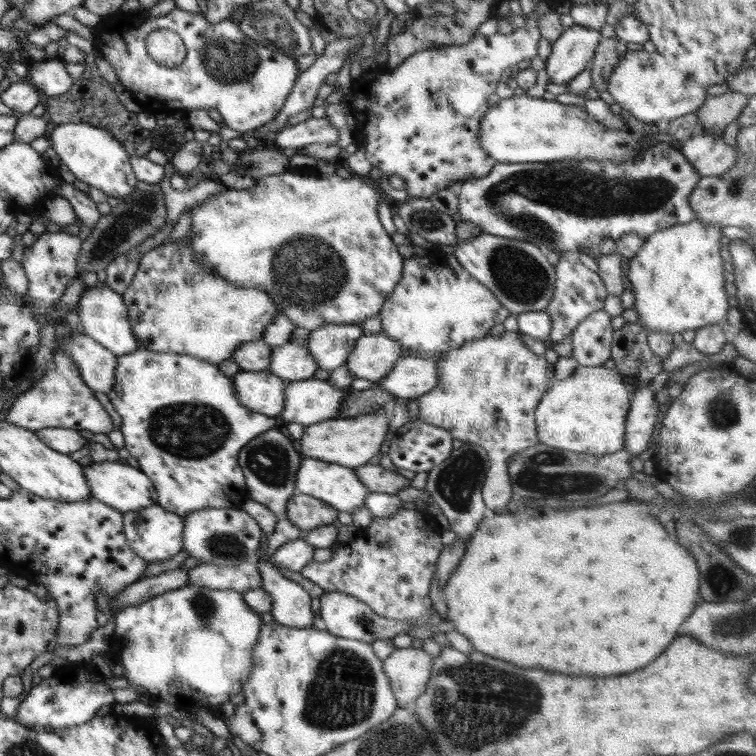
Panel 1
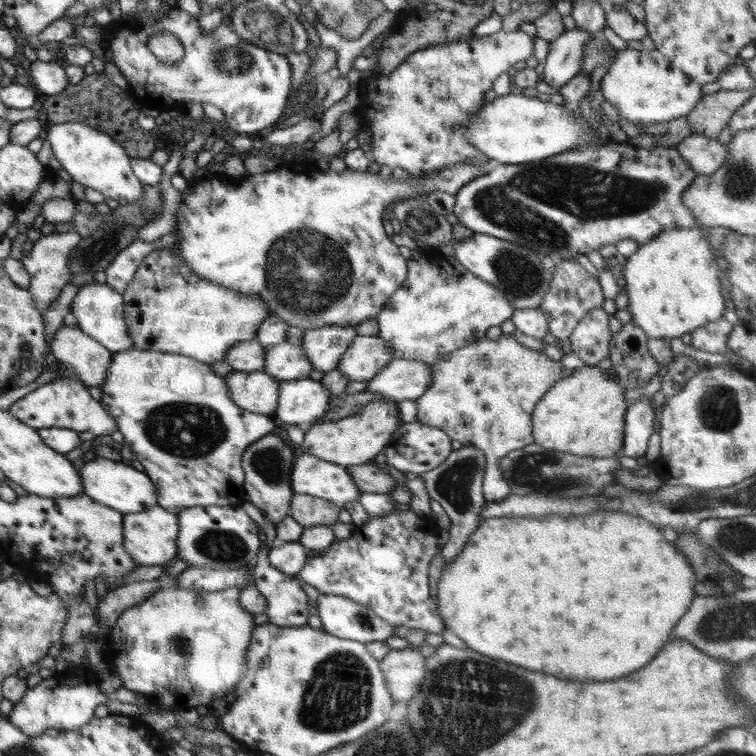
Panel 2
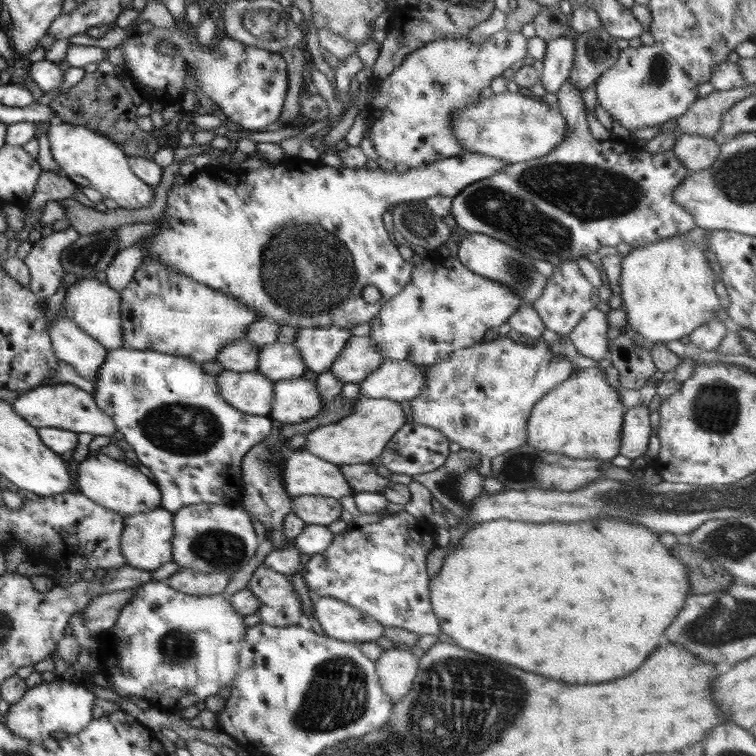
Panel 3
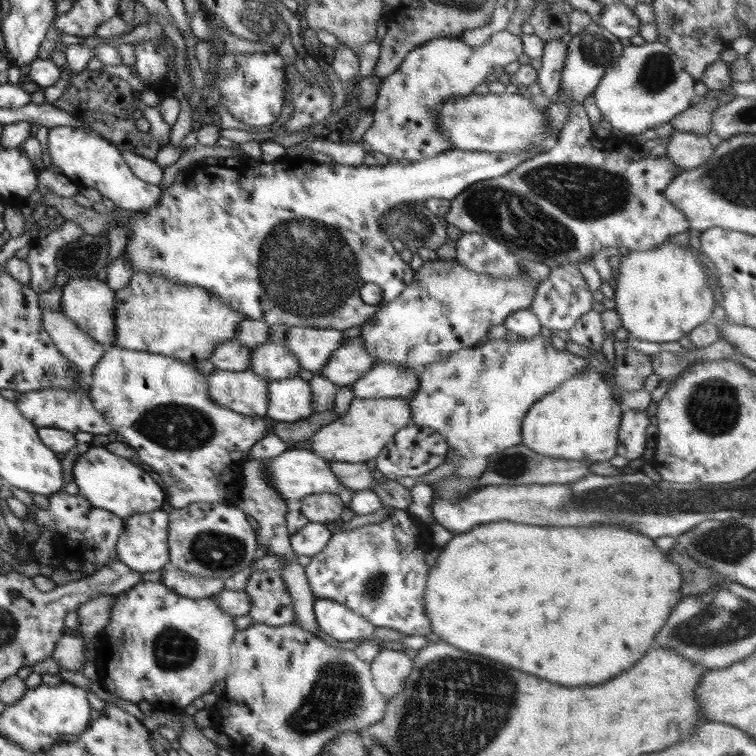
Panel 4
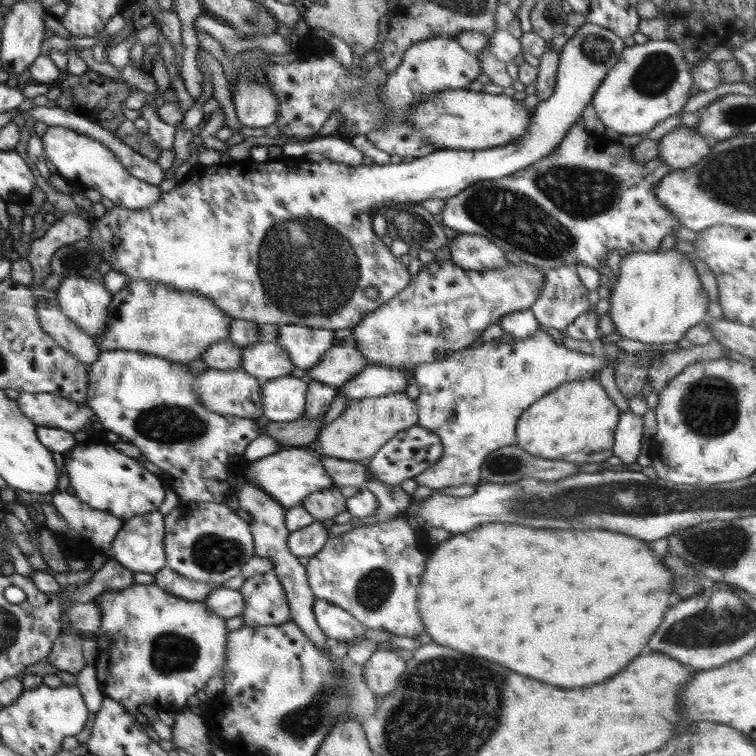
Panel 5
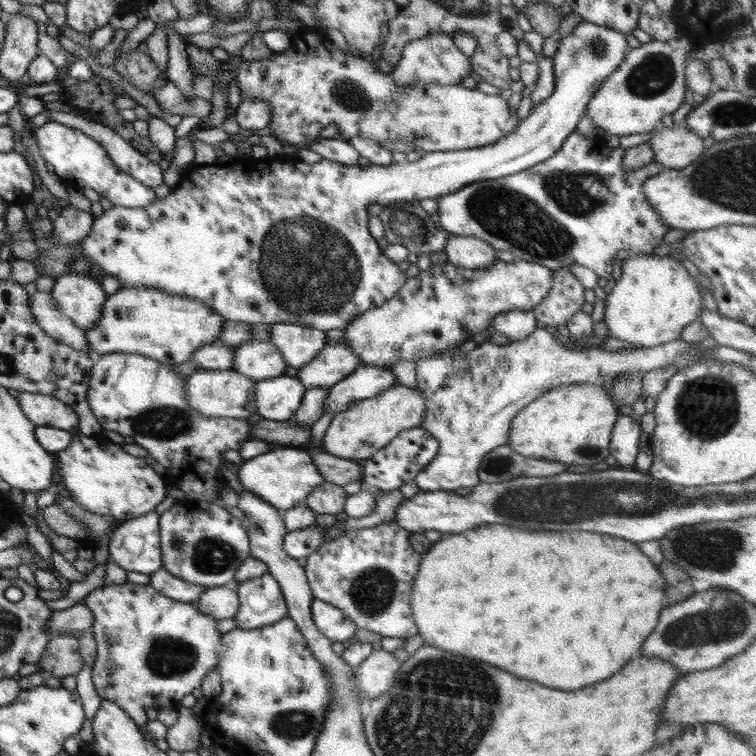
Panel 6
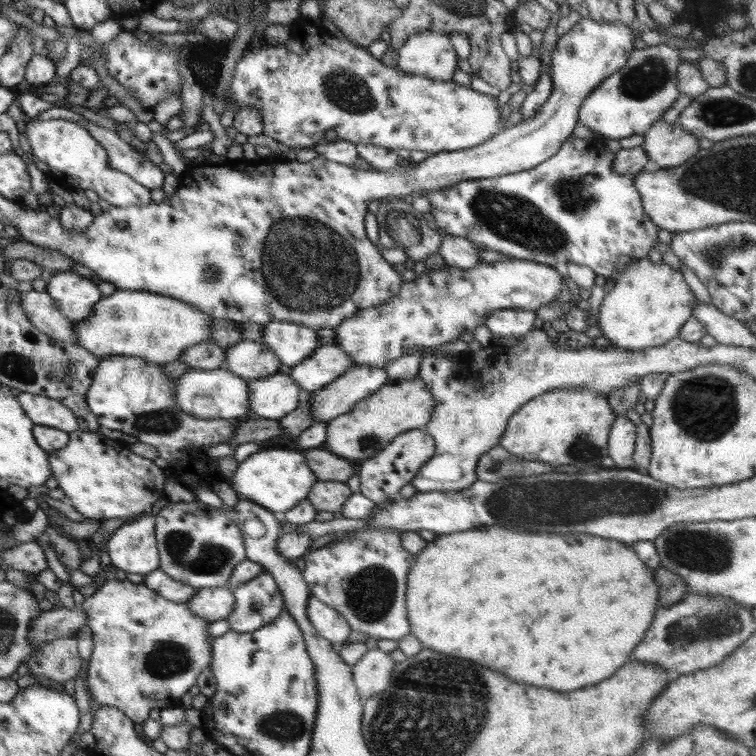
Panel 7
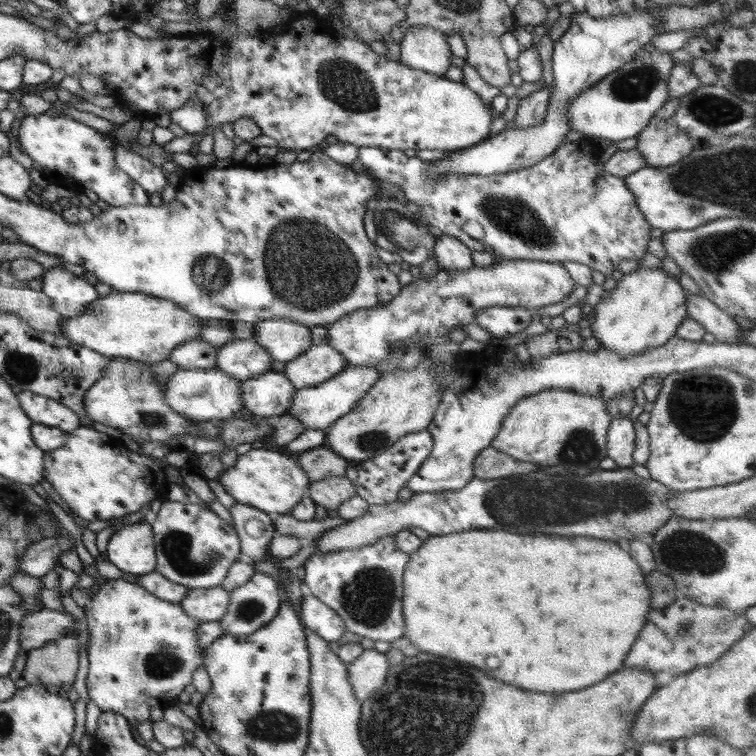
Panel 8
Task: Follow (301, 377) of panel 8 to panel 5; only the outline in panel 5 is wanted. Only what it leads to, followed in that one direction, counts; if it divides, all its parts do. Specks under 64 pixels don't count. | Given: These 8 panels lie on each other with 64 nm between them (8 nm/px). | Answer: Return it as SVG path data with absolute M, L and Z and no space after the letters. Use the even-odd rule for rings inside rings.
M351 337L335 344L324 354L318 366L306 370L304 380L320 381L328 385L342 386L358 376L369 365L364 353L356 346L356 341Z

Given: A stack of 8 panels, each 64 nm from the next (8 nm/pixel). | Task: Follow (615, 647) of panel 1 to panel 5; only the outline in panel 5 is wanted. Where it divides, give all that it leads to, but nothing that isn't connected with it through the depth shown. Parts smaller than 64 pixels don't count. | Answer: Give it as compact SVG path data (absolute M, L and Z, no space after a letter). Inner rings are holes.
M488 522L436 544L418 586L419 614L426 633L438 644L490 658L554 686L577 689L598 684L646 651L652 632L671 610L674 573L646 548L647 543L618 531L548 530Z

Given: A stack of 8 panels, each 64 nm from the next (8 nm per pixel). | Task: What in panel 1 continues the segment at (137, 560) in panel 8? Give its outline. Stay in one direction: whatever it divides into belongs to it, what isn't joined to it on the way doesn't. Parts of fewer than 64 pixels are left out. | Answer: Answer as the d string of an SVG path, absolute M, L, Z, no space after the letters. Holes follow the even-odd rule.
M158 504L136 509L135 511L128 511L123 513L123 532L126 537L126 543L142 559L149 563L166 560L182 552L184 516L176 514L173 510L168 511L168 509L164 509Z

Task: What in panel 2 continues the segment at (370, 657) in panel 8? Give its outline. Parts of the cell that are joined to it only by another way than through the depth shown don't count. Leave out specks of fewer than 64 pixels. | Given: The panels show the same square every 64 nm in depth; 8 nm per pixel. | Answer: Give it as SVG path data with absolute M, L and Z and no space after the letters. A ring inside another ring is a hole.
M416 648L390 649L379 661L379 668L386 679L386 688L396 703L408 703L420 692L420 684L426 678L427 658Z

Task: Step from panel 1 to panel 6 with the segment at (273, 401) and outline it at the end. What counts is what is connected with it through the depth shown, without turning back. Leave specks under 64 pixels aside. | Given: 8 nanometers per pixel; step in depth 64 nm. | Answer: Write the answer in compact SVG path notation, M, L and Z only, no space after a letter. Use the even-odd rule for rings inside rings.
M200 369L186 378L187 404L204 416L249 419L255 415L255 380L252 377L230 370Z

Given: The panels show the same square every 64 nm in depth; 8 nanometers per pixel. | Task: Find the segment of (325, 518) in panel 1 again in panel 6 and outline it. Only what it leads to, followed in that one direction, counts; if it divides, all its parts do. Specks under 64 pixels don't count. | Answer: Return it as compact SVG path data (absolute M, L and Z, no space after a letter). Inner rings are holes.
M325 481L322 486L314 488L305 498L303 504L310 508L310 511L318 514L340 514L346 502L348 494L344 487Z

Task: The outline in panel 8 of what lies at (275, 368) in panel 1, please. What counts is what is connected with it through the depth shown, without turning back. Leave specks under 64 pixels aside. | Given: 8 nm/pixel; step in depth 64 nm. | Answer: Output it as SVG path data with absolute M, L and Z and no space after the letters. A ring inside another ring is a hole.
M235 339L218 347L216 367L241 381L272 371L274 359L256 339Z

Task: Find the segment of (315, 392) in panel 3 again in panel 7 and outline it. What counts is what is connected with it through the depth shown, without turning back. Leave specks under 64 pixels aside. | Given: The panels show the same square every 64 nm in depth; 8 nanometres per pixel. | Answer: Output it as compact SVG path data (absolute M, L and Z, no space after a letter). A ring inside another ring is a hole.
M276 372L264 378L248 381L250 410L262 418L284 418L301 401L300 385L290 375Z

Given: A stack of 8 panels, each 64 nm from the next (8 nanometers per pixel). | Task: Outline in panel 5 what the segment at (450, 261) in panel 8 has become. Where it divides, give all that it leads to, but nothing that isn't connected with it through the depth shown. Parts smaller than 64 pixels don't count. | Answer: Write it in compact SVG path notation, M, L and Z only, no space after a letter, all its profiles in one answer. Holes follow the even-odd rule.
M458 234L448 241L452 263L468 270L502 270L511 266L506 253L484 236Z

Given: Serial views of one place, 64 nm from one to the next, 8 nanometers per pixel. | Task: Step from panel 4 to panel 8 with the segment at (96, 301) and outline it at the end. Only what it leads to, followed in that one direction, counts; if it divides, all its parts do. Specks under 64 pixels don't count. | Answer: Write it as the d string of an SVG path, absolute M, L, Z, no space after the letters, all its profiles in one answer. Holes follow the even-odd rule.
M54 268L45 271L42 292L52 299L52 306L63 317L80 316L86 312L88 304L98 299L96 287L71 271Z

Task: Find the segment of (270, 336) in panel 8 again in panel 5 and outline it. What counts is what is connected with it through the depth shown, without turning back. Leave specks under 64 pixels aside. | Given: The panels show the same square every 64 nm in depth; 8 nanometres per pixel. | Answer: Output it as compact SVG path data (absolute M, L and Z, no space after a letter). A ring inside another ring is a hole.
M280 325L275 342L288 352L294 366L310 370L320 364L332 346L340 343L334 336L336 334L332 329Z

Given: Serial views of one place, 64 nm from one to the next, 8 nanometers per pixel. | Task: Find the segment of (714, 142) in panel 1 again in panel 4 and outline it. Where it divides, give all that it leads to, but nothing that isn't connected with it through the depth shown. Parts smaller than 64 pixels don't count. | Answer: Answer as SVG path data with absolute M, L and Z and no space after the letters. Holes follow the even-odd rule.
M674 132L669 138L666 156L683 170L692 170L708 162L715 152L705 135Z

